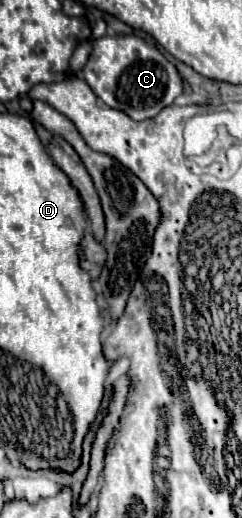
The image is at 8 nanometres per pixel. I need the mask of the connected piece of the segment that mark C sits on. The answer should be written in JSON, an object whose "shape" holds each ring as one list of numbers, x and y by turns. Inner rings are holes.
{"shape":[[103,36,95,40,83,68,83,78,109,108,121,110,133,120,157,116,183,92,183,80,177,68,155,46,145,44,137,36]]}

